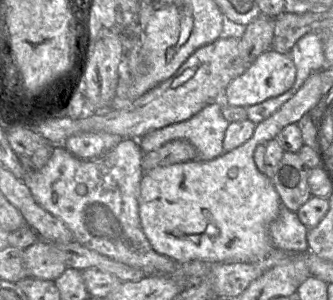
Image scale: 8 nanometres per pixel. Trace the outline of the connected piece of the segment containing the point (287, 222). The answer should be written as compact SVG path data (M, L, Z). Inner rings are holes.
M281 207L277 218L269 227L269 235L275 248L286 252L306 252L308 228L298 218L296 212Z

